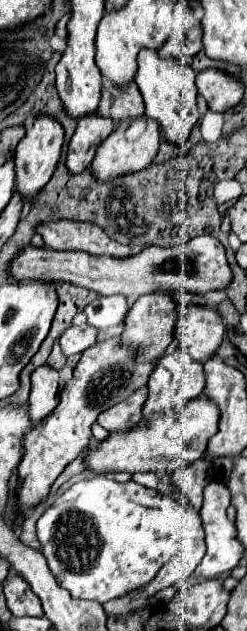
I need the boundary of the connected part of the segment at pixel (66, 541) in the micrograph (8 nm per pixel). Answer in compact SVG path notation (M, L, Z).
M100 474L100 476L88 478L88 480L80 480L80 482L76 482L74 486L70 486L70 488L42 514L42 518L38 520L38 540L40 540L40 544L42 544L42 554L44 554L46 562L48 562L50 572L54 574L56 582L60 582L60 586L64 586L64 588L70 592L72 598L96 600L96 602L104 604L104 602L108 602L108 600L120 598L120 596L124 596L124 594L128 594L128 592L140 588L140 586L146 586L148 582L154 580L154 576L158 574L158 570L160 570L166 562L170 562L174 556L180 554L180 550L184 548L186 540L192 538L192 536L190 536L190 534L192 534L192 524L194 524L194 522L200 522L200 528L202 528L200 512L197 512L196 509L192 509L192 512L194 512L194 514L189 516L186 507L178 504L174 498L164 496L164 494L160 494L160 492L156 492L156 490L152 490L152 488L144 488L144 486L132 482L132 480L126 482L126 484L120 484L120 482L116 482L112 476Z

